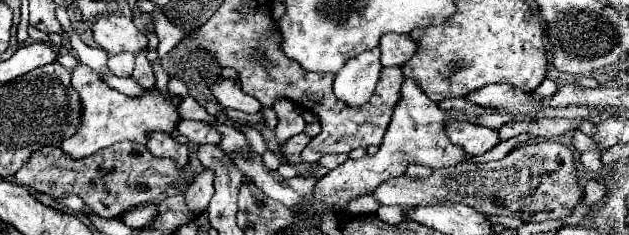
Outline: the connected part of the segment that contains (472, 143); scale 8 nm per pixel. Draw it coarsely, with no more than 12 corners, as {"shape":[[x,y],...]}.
{"shape":[[471,122],[447,124],[447,136],[469,156],[501,142],[497,130]]}

